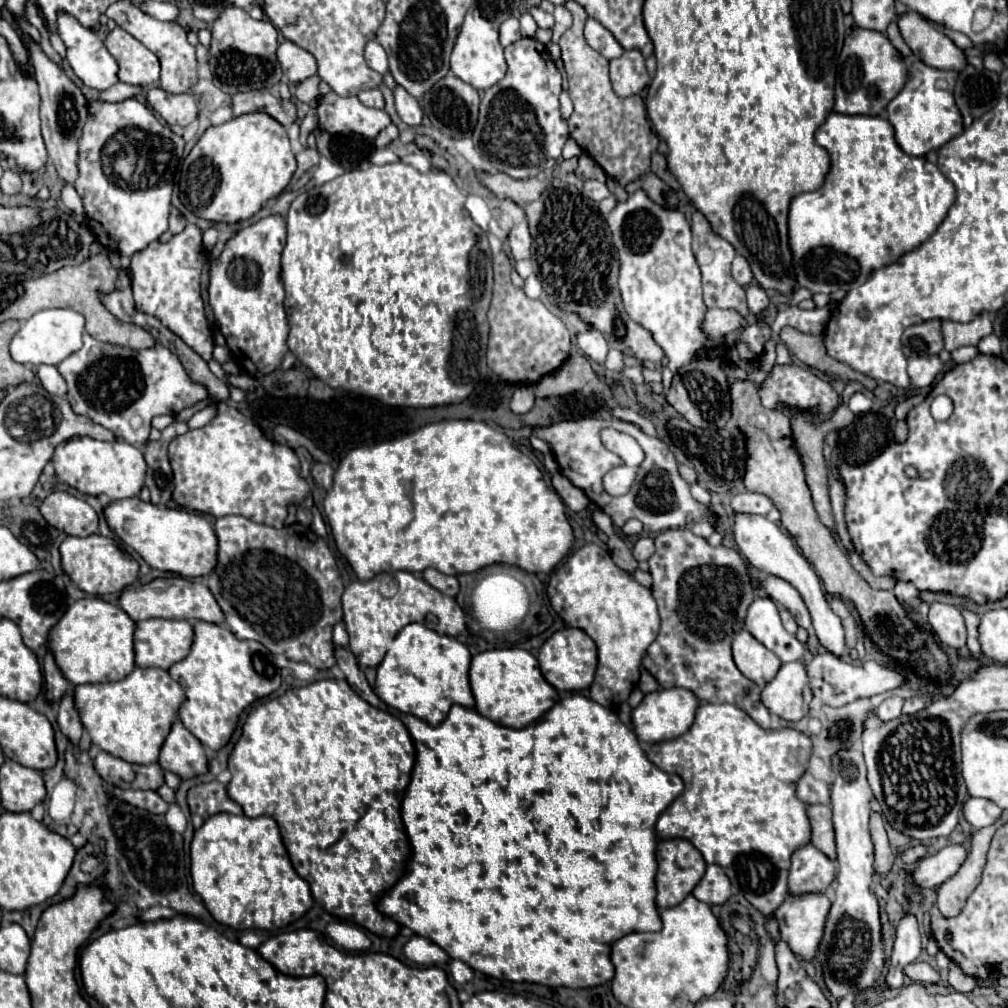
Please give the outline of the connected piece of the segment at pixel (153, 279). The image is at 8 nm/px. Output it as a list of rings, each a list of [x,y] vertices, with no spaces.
[[[195,224],[173,236],[169,242],[153,242],[145,250],[131,256],[131,286],[133,298],[141,312],[157,316],[169,330],[191,346],[203,360],[211,360],[213,336],[203,312],[203,300],[199,290],[201,268],[205,264],[205,248],[201,244],[201,230]]]

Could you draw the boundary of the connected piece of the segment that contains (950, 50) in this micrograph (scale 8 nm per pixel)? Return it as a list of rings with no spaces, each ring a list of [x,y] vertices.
[[[905,12],[899,16],[899,30],[905,44],[927,66],[955,72],[967,66],[965,52],[951,38],[937,32],[921,14]]]

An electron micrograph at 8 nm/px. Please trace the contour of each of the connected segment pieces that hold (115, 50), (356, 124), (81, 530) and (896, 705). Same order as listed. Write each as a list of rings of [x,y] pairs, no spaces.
[[[113,28],[105,38],[105,46],[119,64],[117,76],[121,82],[149,86],[159,80],[160,62],[157,56],[123,28]]]
[[[329,92],[319,100],[317,114],[319,128],[329,134],[355,132],[365,138],[375,138],[383,128],[387,128],[387,124],[391,124],[385,110],[367,108],[357,100],[357,96],[341,98],[335,92]]]
[[[51,492],[39,506],[43,518],[57,530],[73,536],[91,536],[97,532],[97,514],[81,498],[67,492]]]
[[[889,698],[885,700],[879,708],[877,708],[877,716],[881,722],[887,722],[887,720],[895,720],[901,716],[901,706],[903,706],[903,700],[901,698]]]

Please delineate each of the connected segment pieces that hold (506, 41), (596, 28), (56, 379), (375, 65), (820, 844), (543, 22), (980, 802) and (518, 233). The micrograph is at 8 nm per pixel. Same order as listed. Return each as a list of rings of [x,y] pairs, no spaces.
[[[515,16],[507,18],[503,24],[501,24],[501,32],[499,32],[499,38],[501,38],[501,44],[503,46],[509,46],[513,42],[517,42],[521,38],[519,34],[519,20]]]
[[[587,18],[585,22],[585,40],[591,48],[595,48],[597,52],[601,52],[607,60],[613,60],[613,58],[619,58],[623,54],[623,48],[621,44],[613,38],[613,34],[603,26],[599,24],[595,18]]]
[[[41,364],[37,370],[37,376],[41,380],[41,384],[45,386],[45,390],[49,394],[57,394],[57,396],[65,396],[67,394],[67,384],[63,380],[63,376],[59,374],[59,370],[51,364]]]
[[[373,40],[373,42],[369,42],[365,46],[365,60],[375,72],[379,72],[379,74],[389,72],[389,60],[387,60],[387,54],[385,54],[385,50],[383,50],[383,46],[379,42]]]
[[[811,804],[807,808],[811,824],[811,844],[835,860],[835,836],[831,824],[831,808],[827,804]]]
[[[533,6],[531,8],[531,14],[533,14],[537,26],[541,26],[541,28],[553,28],[553,14],[543,12],[539,6]]]
[[[969,798],[963,804],[963,816],[973,828],[983,828],[991,826],[1001,816],[1001,808],[985,798]]]
[[[523,220],[519,226],[515,226],[509,232],[509,250],[515,260],[521,260],[529,256],[529,248],[531,248],[531,234],[529,234],[527,220]]]

